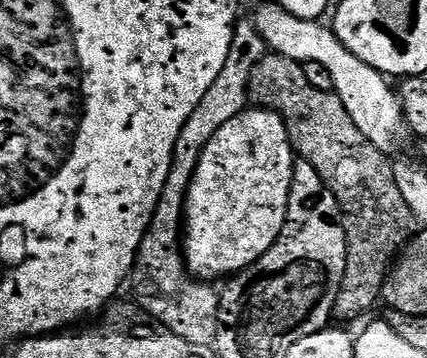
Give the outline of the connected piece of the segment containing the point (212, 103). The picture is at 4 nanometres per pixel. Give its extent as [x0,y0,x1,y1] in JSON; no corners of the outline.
[185,18,266,137]

